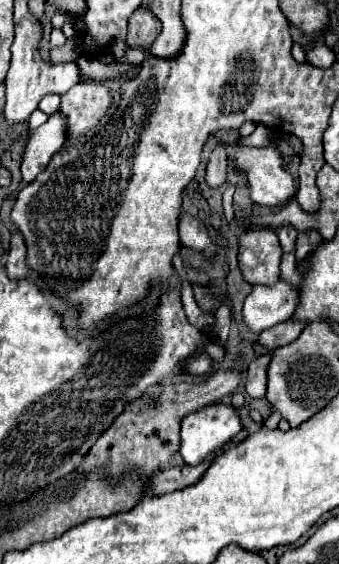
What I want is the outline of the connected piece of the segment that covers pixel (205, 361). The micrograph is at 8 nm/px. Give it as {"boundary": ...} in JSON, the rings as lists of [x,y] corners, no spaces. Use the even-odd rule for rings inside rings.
{"boundary":[[[198,355],[198,357],[188,361],[186,371],[192,373],[192,375],[204,375],[204,373],[210,371],[210,363],[212,363],[212,359],[208,355]]]}

